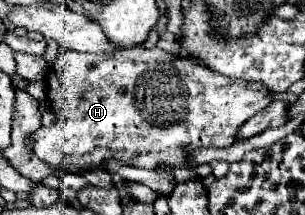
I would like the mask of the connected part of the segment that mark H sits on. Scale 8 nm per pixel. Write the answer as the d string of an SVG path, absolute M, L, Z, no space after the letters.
M131 47L111 55L59 51L47 73L47 99L51 101L55 121L35 131L33 151L49 167L67 161L73 171L81 167L101 167L109 157L149 171L165 163L177 169L185 165L187 155L197 147L233 145L239 127L273 101L271 91L263 83L215 75L215 71L191 59L177 57L159 47Z

